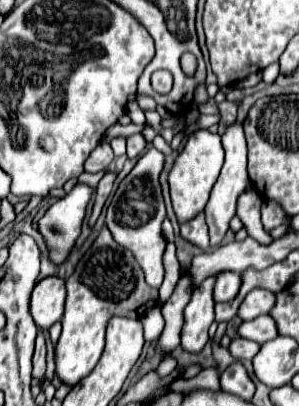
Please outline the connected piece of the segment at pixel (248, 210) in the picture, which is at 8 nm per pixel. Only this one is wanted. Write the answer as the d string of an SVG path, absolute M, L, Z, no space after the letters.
M246 191L238 199L238 211L236 211L236 215L240 217L240 221L244 223L244 227L248 229L248 233L258 243L270 245L272 237L260 227L260 205L262 205L262 197L256 191Z

